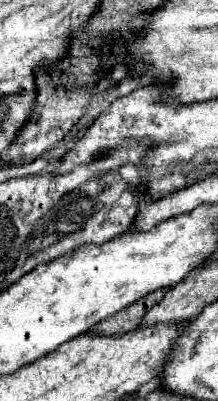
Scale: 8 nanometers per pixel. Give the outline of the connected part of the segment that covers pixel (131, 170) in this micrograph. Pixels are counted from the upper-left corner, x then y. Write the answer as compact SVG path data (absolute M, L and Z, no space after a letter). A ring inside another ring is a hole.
M126 164L119 169L120 176L134 189L138 184L140 171L139 168L132 164Z

